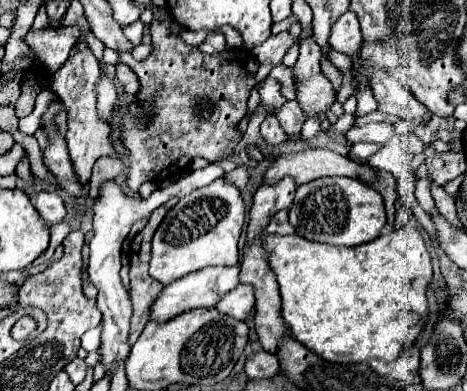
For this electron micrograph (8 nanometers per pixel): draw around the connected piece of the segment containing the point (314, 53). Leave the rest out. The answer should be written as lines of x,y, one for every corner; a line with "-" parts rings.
308,36
300,42
300,56
294,64
294,78
300,80
300,88
296,88
296,100
308,118
318,112
326,112
334,102
332,84
320,72
320,56
322,52
314,36

